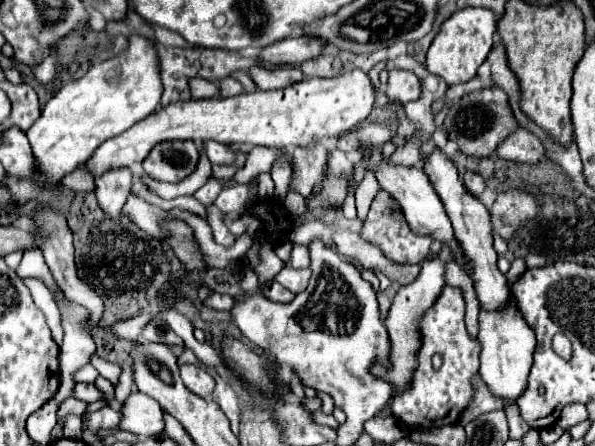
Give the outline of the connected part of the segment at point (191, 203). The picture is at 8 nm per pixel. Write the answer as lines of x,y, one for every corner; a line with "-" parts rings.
182,196
182,198
170,200
168,210
176,210
176,208
178,208
178,210
186,210
186,212
190,212
190,214
196,214
196,216
200,216
200,218
204,218
204,220
206,220
206,216
208,216
206,206
200,204
194,196

